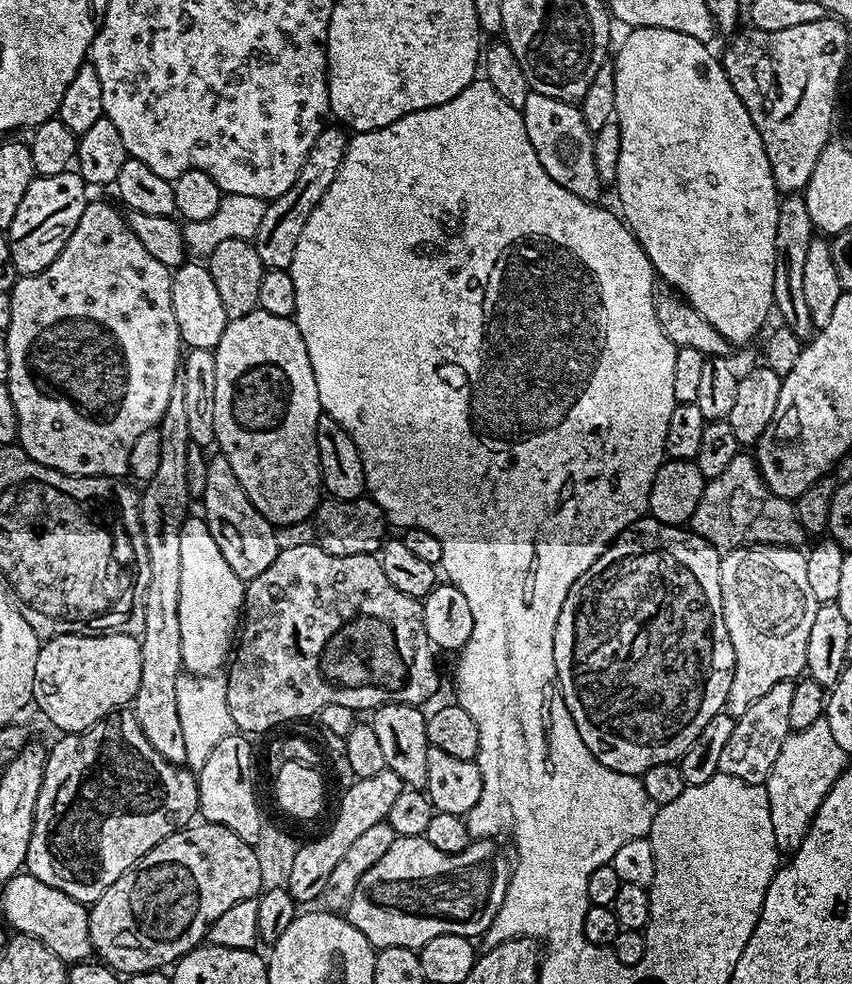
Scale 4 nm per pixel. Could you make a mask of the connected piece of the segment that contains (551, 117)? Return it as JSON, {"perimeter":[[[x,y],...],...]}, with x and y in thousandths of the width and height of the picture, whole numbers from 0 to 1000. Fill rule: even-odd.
{"perimeter":[[[621,92],[613,113],[622,148],[627,148],[627,157],[631,157],[636,173],[641,173],[655,189],[669,193],[669,197],[691,205],[703,204],[707,188],[702,181],[702,169],[697,169],[697,136],[688,128],[680,109],[665,102]]]}

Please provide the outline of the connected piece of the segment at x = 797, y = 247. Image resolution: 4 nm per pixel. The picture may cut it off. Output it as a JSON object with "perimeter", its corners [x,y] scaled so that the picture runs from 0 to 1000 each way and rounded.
{"perimeter":[[[921,198],[913,209],[913,234],[908,238],[911,265],[908,266],[906,308],[910,316],[912,318],[915,316],[915,321],[920,324],[917,325],[919,332],[932,335],[932,339],[937,339],[937,343],[941,347],[947,347],[955,337],[951,315],[946,312],[946,302],[944,301],[946,257],[954,242],[955,233],[951,213],[946,213],[942,198]]]}

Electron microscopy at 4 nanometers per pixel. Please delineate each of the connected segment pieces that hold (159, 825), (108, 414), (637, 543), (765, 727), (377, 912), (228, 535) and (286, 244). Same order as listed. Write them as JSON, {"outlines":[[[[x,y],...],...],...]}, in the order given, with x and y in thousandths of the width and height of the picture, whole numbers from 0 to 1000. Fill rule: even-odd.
{"outlines":[[[[137,722],[123,728],[108,740],[100,744],[82,744],[69,749],[62,760],[55,761],[56,774],[52,779],[49,803],[45,807],[45,819],[40,829],[40,839],[35,848],[35,860],[33,861],[33,873],[31,875],[32,889],[45,892],[45,896],[54,896],[54,900],[63,900],[63,904],[73,904],[82,913],[87,913],[93,919],[107,921],[113,918],[121,907],[138,892],[143,892],[162,877],[168,870],[185,856],[190,856],[202,846],[209,846],[212,841],[224,838],[235,820],[232,811],[232,793],[219,779],[208,778],[198,774],[190,766],[176,756],[171,746],[167,744],[167,738],[160,733],[160,725],[155,722]]],[[[113,202],[104,205],[101,213],[96,213],[96,222],[92,222],[92,230],[87,230],[87,238],[82,238],[68,262],[63,262],[63,266],[59,266],[54,274],[23,280],[13,296],[12,331],[7,338],[12,356],[12,376],[7,389],[12,404],[16,404],[16,417],[21,417],[21,451],[32,463],[40,465],[40,470],[55,476],[66,476],[79,484],[149,485],[157,449],[162,449],[167,441],[180,438],[187,432],[195,417],[195,409],[200,409],[200,400],[209,389],[209,379],[214,374],[214,347],[209,327],[204,327],[204,311],[200,307],[202,276],[190,270],[185,262],[180,262],[171,255],[171,250],[167,250],[167,246],[162,246],[142,212],[133,207],[121,207]]],[[[752,526],[745,528],[725,548],[718,550],[712,559],[692,575],[692,579],[683,582],[674,591],[674,596],[669,596],[664,612],[660,612],[660,620],[650,636],[653,693],[664,713],[664,722],[669,722],[669,730],[674,730],[678,746],[683,746],[683,754],[688,754],[692,766],[697,766],[697,770],[707,774],[707,778],[725,787],[752,790],[758,783],[763,783],[763,778],[797,773],[798,769],[805,766],[810,754],[815,754],[815,750],[824,746],[824,738],[829,738],[829,734],[833,734],[838,726],[851,723],[862,685],[862,657],[857,657],[857,644],[852,640],[847,624],[845,567],[846,562],[842,558],[830,553],[823,545],[813,543],[806,536]]],[[[919,691],[913,697],[904,697],[876,726],[863,729],[862,746],[852,754],[847,762],[845,785],[851,789],[871,791],[871,795],[897,797],[904,783],[908,778],[908,770],[913,770],[913,762],[918,762],[918,754],[923,754],[927,743],[927,709],[931,692]]],[[[466,850],[464,856],[458,860],[458,864],[453,864],[453,868],[448,868],[448,872],[444,872],[444,876],[439,876],[439,880],[434,880],[434,884],[430,884],[430,888],[425,888],[425,892],[420,892],[420,900],[415,900],[415,909],[406,924],[406,934],[434,956],[438,964],[441,965],[447,963],[491,965],[496,959],[505,957],[505,953],[514,953],[514,949],[538,949],[550,953],[567,952],[575,937],[580,937],[580,929],[585,929],[585,925],[589,921],[589,913],[594,913],[599,889],[597,871],[596,874],[592,871],[590,864],[582,857],[583,855],[577,852],[559,852],[550,856],[547,864],[542,864],[538,868],[519,868],[519,864],[505,860],[505,856],[500,856],[496,850]]],[[[261,461],[245,466],[237,511],[237,527],[244,533],[246,543],[251,543],[251,551],[256,551],[256,559],[261,559],[261,567],[265,567],[270,579],[275,579],[275,583],[288,591],[303,587],[303,583],[308,583],[308,579],[312,579],[312,575],[317,575],[317,571],[322,571],[329,562],[324,537],[302,518],[298,510],[293,510],[270,470]]],[[[380,129],[373,140],[369,140],[369,148],[364,148],[364,157],[359,157],[359,165],[354,165],[354,173],[350,173],[350,181],[345,181],[345,189],[340,189],[336,197],[313,204],[308,226],[298,243],[303,262],[308,262],[311,273],[342,273],[345,254],[350,254],[350,241],[354,239],[359,226],[364,226],[364,217],[369,217],[373,205],[378,205],[383,193],[387,193],[401,169],[401,161],[408,151],[411,138],[403,129],[393,129]]]]}

